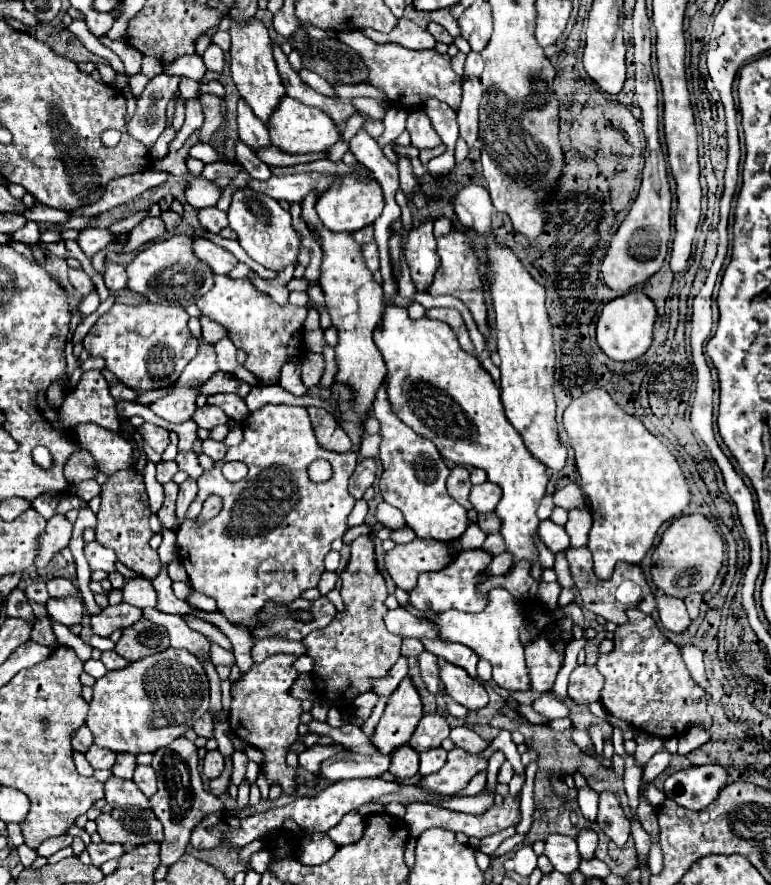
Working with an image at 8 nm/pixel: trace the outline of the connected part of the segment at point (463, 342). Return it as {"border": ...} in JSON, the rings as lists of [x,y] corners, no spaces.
{"border":[[[430,308],[426,310],[426,316],[432,318],[432,320],[442,320],[442,322],[448,322],[448,326],[454,330],[454,334],[458,336],[458,342],[460,346],[466,350],[466,352],[474,352],[474,346],[470,342],[470,336],[468,336],[468,330],[464,326],[464,320],[460,316],[458,310],[454,308]]]}

